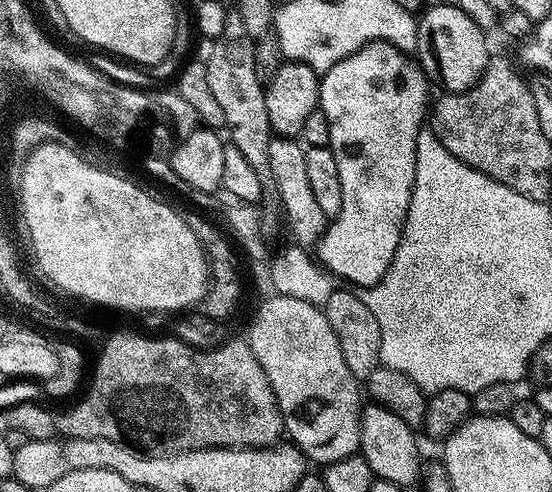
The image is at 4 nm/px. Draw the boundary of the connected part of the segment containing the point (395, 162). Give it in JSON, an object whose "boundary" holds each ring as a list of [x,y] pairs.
{"boundary":[[[367,42],[358,48],[358,52],[323,71],[320,79],[318,110],[328,121],[328,142],[332,145],[330,158],[336,161],[334,169],[342,192],[342,204],[338,216],[329,221],[321,239],[319,259],[328,274],[353,282],[348,283],[353,287],[367,288],[378,284],[394,260],[412,199],[418,132],[425,125],[430,110],[428,86],[430,79],[419,61],[389,42]]]}

